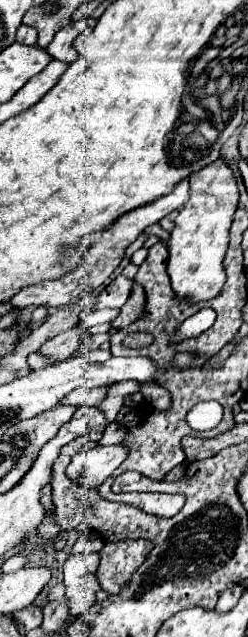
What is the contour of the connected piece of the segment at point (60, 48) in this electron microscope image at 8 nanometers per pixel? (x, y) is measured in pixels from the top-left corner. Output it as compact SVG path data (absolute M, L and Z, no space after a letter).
M81 19L77 23L69 23L67 27L59 29L53 37L53 41L49 43L47 51L53 55L53 59L59 59L59 61L67 61L71 63L75 57L77 57L77 51L75 51L75 37L87 27L87 21Z

